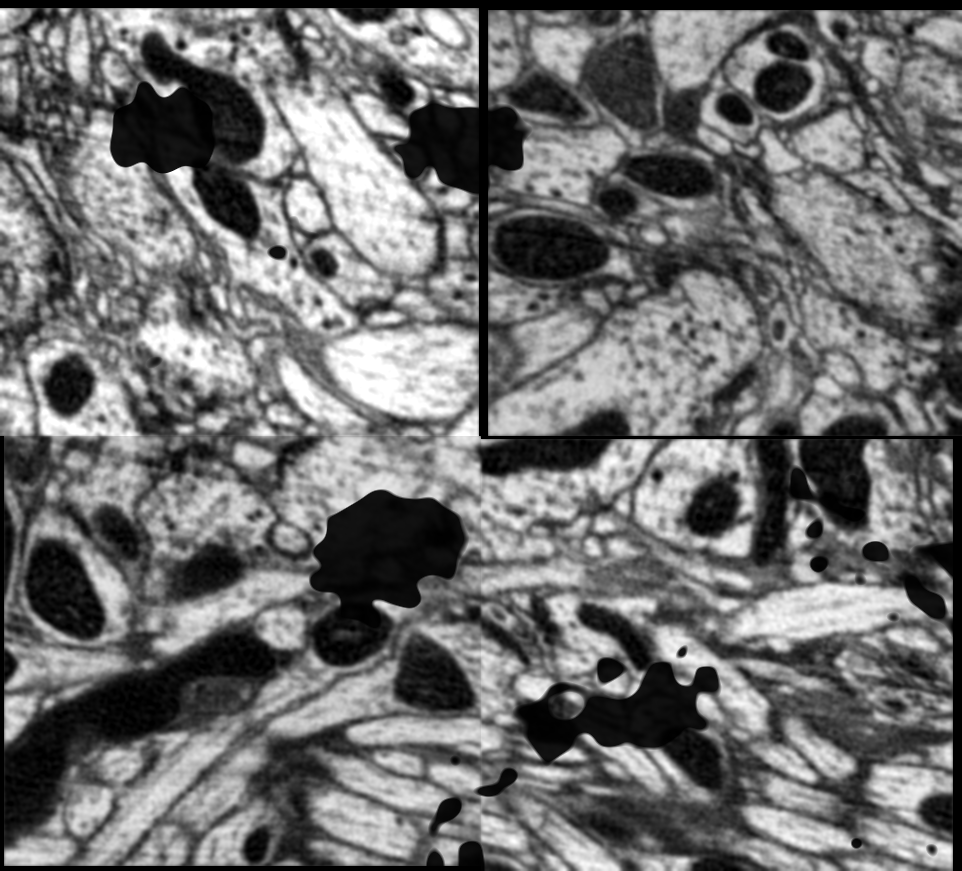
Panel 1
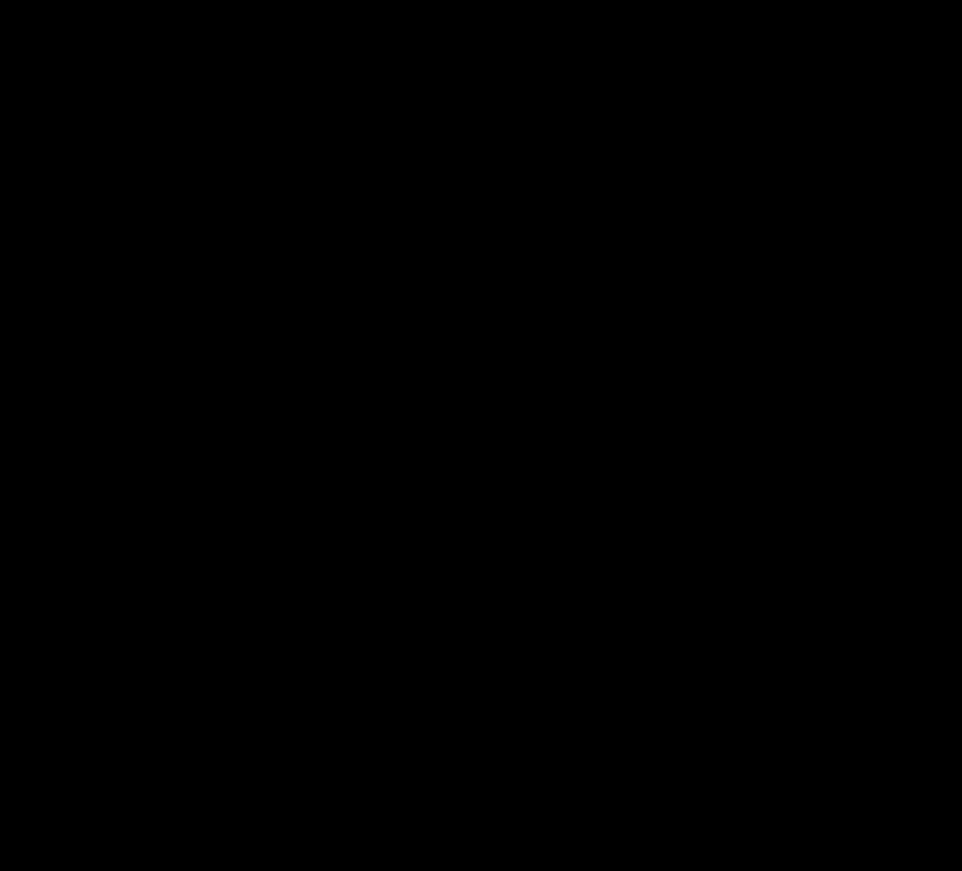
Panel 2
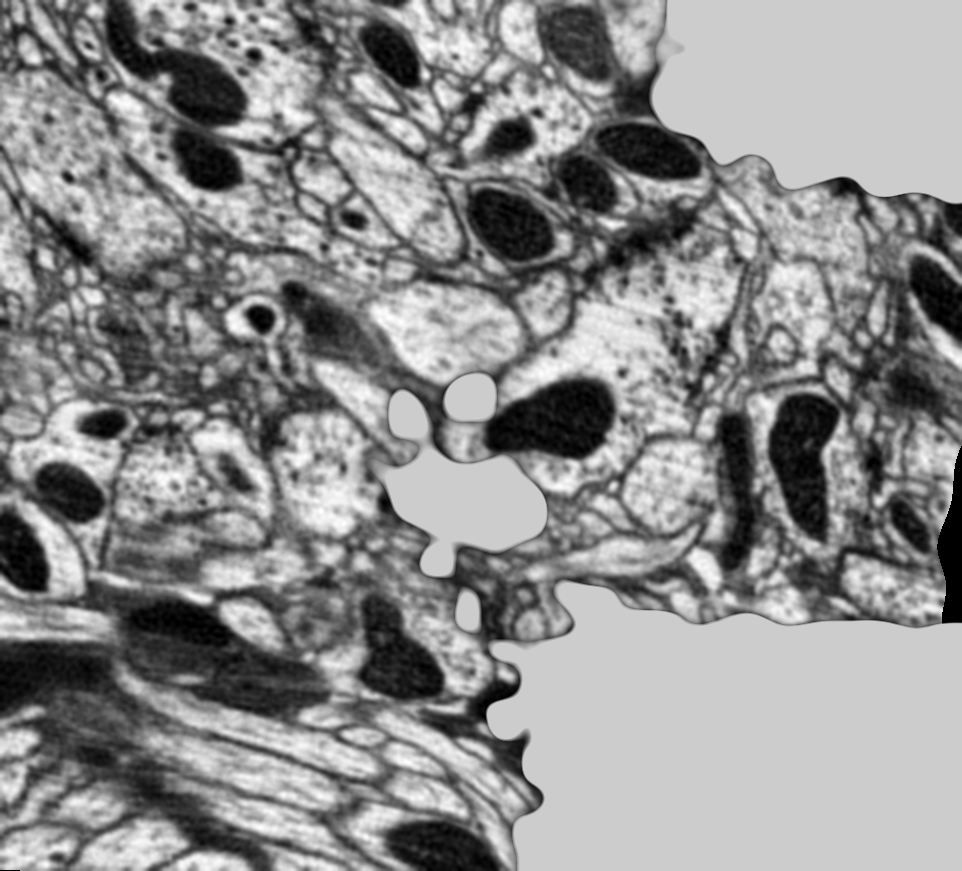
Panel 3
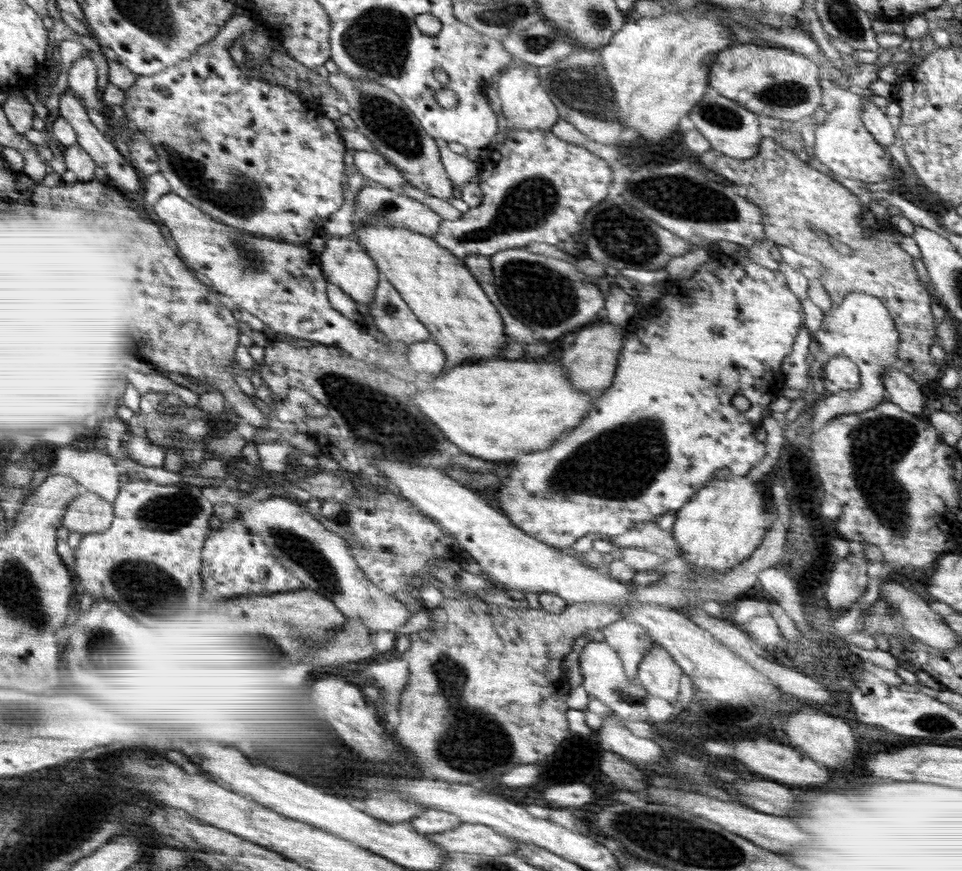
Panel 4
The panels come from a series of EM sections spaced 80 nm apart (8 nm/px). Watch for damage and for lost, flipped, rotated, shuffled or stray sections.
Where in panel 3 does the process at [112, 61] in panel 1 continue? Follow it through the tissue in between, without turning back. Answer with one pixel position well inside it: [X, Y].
[83, 37]

